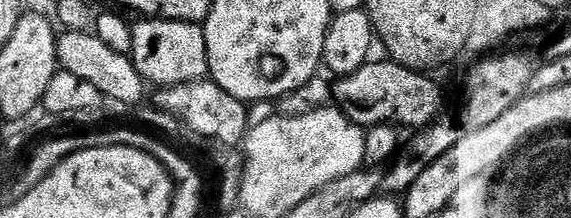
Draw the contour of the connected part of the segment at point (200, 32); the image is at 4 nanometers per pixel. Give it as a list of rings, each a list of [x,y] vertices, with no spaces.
[[[144,17],[132,25],[133,47],[131,59],[134,67],[143,75],[145,82],[156,84],[156,87],[181,85],[191,81],[202,81],[209,76],[208,52],[203,24],[194,21],[175,21],[165,17]]]

